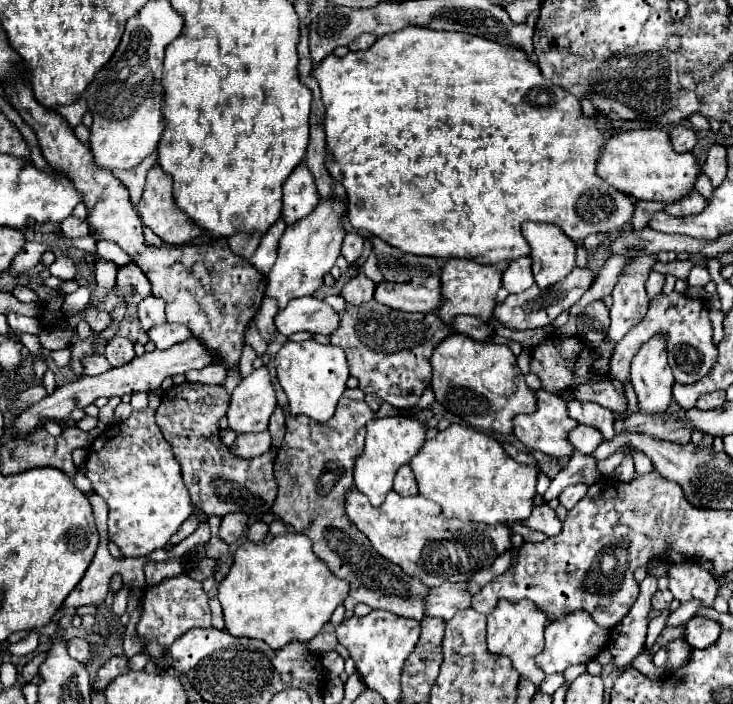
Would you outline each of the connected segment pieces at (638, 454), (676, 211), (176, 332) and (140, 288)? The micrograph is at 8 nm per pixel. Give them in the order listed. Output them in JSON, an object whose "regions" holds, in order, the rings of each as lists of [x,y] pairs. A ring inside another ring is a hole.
{"regions":[[[[634,450],[632,458],[637,472],[651,472],[651,470],[653,470],[651,460],[649,460],[649,458],[643,454],[642,451]]],[[[691,190],[681,200],[669,204],[665,210],[667,212],[673,212],[673,216],[691,216],[691,214],[703,212],[705,206],[707,206],[707,200],[697,190]]],[[[161,324],[161,326],[155,326],[149,330],[149,338],[151,342],[155,342],[155,346],[159,350],[165,350],[165,348],[171,348],[173,344],[189,338],[189,332],[187,328],[181,328],[181,324]]],[[[125,264],[117,270],[115,288],[119,292],[119,300],[125,304],[139,304],[151,294],[147,276],[135,264]]]]}

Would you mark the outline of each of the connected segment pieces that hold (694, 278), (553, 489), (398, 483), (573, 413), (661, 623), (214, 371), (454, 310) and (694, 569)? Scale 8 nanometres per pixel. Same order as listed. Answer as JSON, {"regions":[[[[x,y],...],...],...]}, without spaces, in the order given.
{"regions":[[[[693,266],[691,274],[689,274],[689,286],[697,286],[703,288],[709,282],[709,272],[705,266]]],[[[575,452],[569,458],[567,466],[551,480],[551,484],[549,484],[547,492],[543,494],[543,498],[545,498],[545,502],[549,502],[549,500],[557,498],[567,486],[577,484],[577,482],[585,482],[587,486],[591,486],[591,484],[597,482],[597,478],[599,478],[597,460],[591,458],[591,456],[585,456],[581,452]]],[[[407,464],[397,470],[393,490],[399,496],[415,496],[417,494],[417,484],[413,484],[413,472],[409,472],[409,466]]],[[[573,400],[569,402],[569,416],[579,424],[597,428],[605,440],[615,438],[615,430],[613,430],[615,414],[609,412],[607,408],[601,408],[599,404],[579,404],[579,400]]],[[[667,608],[667,610],[663,610],[661,614],[657,617],[651,620],[648,624],[648,630],[647,630],[647,638],[646,638],[646,647],[651,650],[654,646],[656,639],[661,634],[661,632],[665,629],[665,622],[667,621],[667,618],[669,617],[670,611]]],[[[209,366],[203,368],[201,372],[195,372],[195,380],[193,382],[203,382],[203,384],[223,384],[227,372],[221,372],[217,366]]],[[[447,260],[441,272],[441,286],[443,286],[443,306],[437,310],[437,314],[445,320],[451,322],[459,314],[473,314],[489,322],[497,302],[497,290],[501,286],[501,274],[509,266],[509,260],[493,264],[493,266],[483,266],[473,260]]],[[[681,562],[669,568],[669,590],[677,600],[699,600],[705,608],[713,608],[711,592],[717,594],[717,582],[707,570],[695,562]]]]}

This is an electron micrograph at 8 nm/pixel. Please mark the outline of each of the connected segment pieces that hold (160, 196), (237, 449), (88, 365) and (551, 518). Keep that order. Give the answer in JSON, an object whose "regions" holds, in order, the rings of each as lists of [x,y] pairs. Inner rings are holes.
{"regions":[[[[155,164],[147,174],[145,190],[143,190],[141,202],[137,204],[137,212],[139,212],[139,218],[143,220],[143,224],[147,228],[151,228],[165,244],[183,246],[201,234],[201,228],[193,220],[183,216],[183,212],[179,208],[175,208],[175,200],[173,200],[173,192],[171,192],[171,176],[165,174],[159,164]]],[[[259,432],[257,436],[237,436],[229,450],[237,458],[255,458],[265,454],[269,448],[271,448],[269,432]]],[[[89,356],[89,360],[85,360],[85,374],[87,376],[95,376],[95,374],[103,374],[109,368],[113,368],[105,356]]],[[[541,504],[541,506],[535,506],[531,516],[523,522],[527,528],[531,530],[541,530],[545,532],[547,536],[555,536],[561,532],[561,522],[555,514],[553,508],[549,508],[547,504]]]]}

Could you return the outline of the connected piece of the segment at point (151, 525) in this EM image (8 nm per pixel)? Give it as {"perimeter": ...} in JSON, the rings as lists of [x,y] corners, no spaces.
{"perimeter":[[[151,408],[133,412],[125,422],[119,422],[109,430],[101,432],[89,448],[89,456],[85,460],[85,474],[91,480],[93,490],[109,504],[109,538],[119,546],[125,558],[147,556],[153,550],[165,548],[171,536],[179,530],[179,526],[193,514],[193,504],[181,480],[181,468],[167,440],[163,438],[155,422],[155,412]]]}

